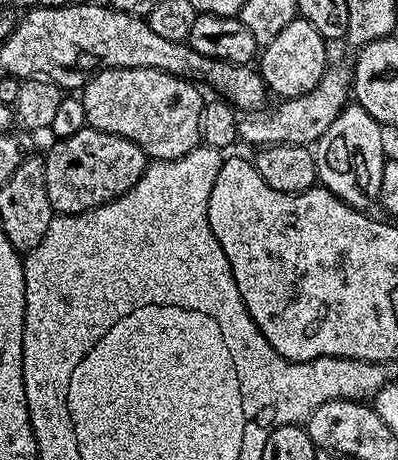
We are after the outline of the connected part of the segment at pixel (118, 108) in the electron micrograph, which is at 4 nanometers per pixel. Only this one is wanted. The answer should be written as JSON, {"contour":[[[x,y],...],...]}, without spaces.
{"contour":[[[105,68],[87,80],[85,88],[81,89],[80,99],[84,102],[89,127],[136,142],[136,146],[140,146],[151,161],[175,160],[199,147],[202,138],[200,114],[204,103],[201,91],[203,89],[197,83],[155,68]]]}

